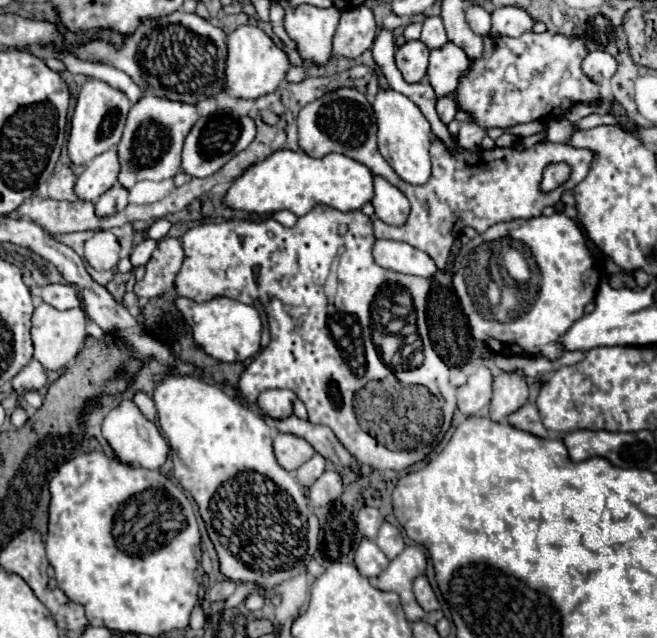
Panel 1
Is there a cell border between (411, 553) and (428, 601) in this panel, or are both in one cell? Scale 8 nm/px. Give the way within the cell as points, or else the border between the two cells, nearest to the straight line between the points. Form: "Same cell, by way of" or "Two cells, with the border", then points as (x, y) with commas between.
Two cells, with the border (425, 575), (420, 576), (414, 582), (413, 591), (416, 602), (427, 613)

